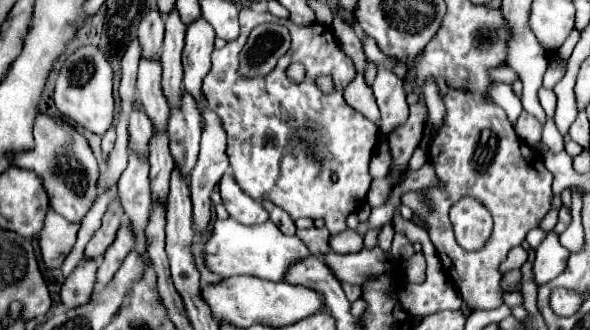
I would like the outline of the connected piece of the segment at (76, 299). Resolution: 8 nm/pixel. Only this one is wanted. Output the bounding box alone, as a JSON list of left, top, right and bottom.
[60,260,96,308]

